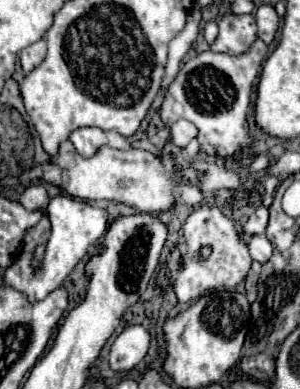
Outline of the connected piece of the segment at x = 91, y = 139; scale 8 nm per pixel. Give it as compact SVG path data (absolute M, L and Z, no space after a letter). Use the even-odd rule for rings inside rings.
M80 127L70 133L70 141L82 157L92 157L100 147L108 145L106 133L98 127Z

